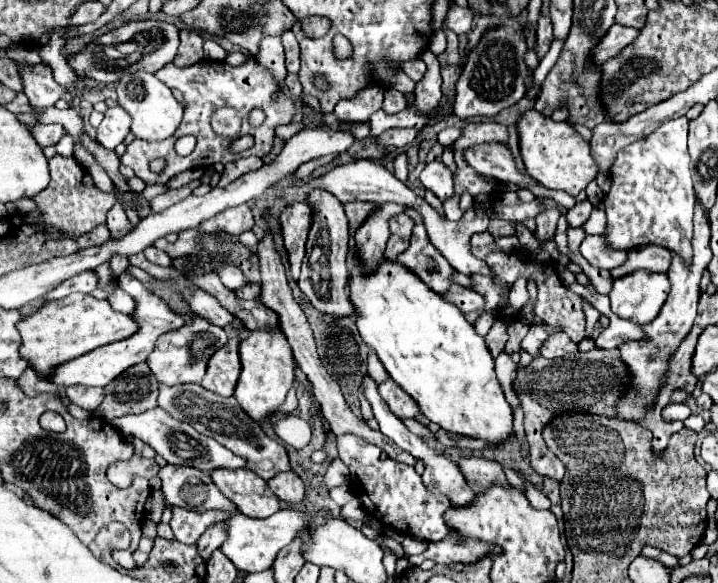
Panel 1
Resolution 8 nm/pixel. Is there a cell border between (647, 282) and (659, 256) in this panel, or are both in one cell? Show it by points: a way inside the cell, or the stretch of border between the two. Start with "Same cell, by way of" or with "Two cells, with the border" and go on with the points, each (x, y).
Two cells, with the border (613, 280), (640, 269), (656, 273), (667, 273)

